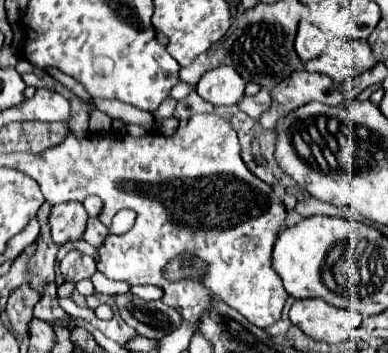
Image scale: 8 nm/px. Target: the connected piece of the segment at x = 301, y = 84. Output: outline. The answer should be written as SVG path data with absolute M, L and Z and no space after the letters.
M305 69L293 71L285 81L277 83L271 91L271 107L257 119L265 129L273 129L277 117L283 117L291 109L303 103L321 101L325 105L339 105L345 97L339 93L339 85L321 73L309 73Z

